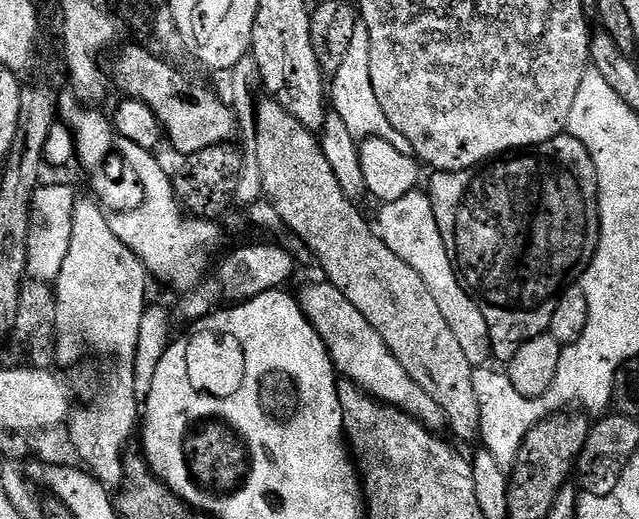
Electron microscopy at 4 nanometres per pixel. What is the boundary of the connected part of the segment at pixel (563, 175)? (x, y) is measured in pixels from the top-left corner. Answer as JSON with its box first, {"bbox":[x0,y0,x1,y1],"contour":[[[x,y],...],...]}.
{"bbox":[428,134,598,362],"contour":[[[563,134],[543,144],[534,144],[530,148],[515,150],[494,157],[474,168],[465,168],[459,172],[435,171],[430,180],[428,195],[432,202],[432,210],[436,214],[436,226],[440,226],[440,238],[444,238],[444,246],[448,250],[448,258],[452,262],[454,272],[462,289],[480,306],[480,314],[484,314],[484,322],[488,322],[490,350],[495,361],[508,362],[516,358],[516,350],[524,346],[524,342],[532,342],[532,338],[545,336],[550,331],[550,319],[556,311],[558,297],[575,282],[581,281],[586,275],[586,268],[598,249],[598,175],[592,162],[592,154],[575,136]]]}

